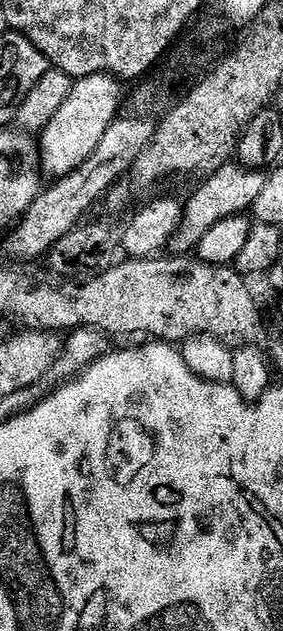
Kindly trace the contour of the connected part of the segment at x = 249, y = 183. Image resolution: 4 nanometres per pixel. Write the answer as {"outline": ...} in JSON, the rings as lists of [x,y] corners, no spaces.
{"outline":[[[230,162],[215,173],[208,175],[182,207],[179,228],[168,244],[168,251],[175,256],[187,256],[196,251],[203,236],[229,216],[246,213],[262,192],[265,178],[256,170]]]}

